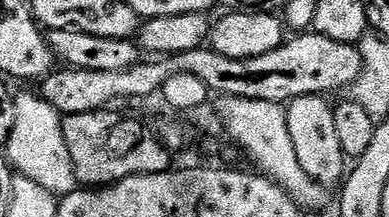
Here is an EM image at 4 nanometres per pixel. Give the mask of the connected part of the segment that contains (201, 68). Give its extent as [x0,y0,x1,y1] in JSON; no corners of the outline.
[39,33,364,116]

